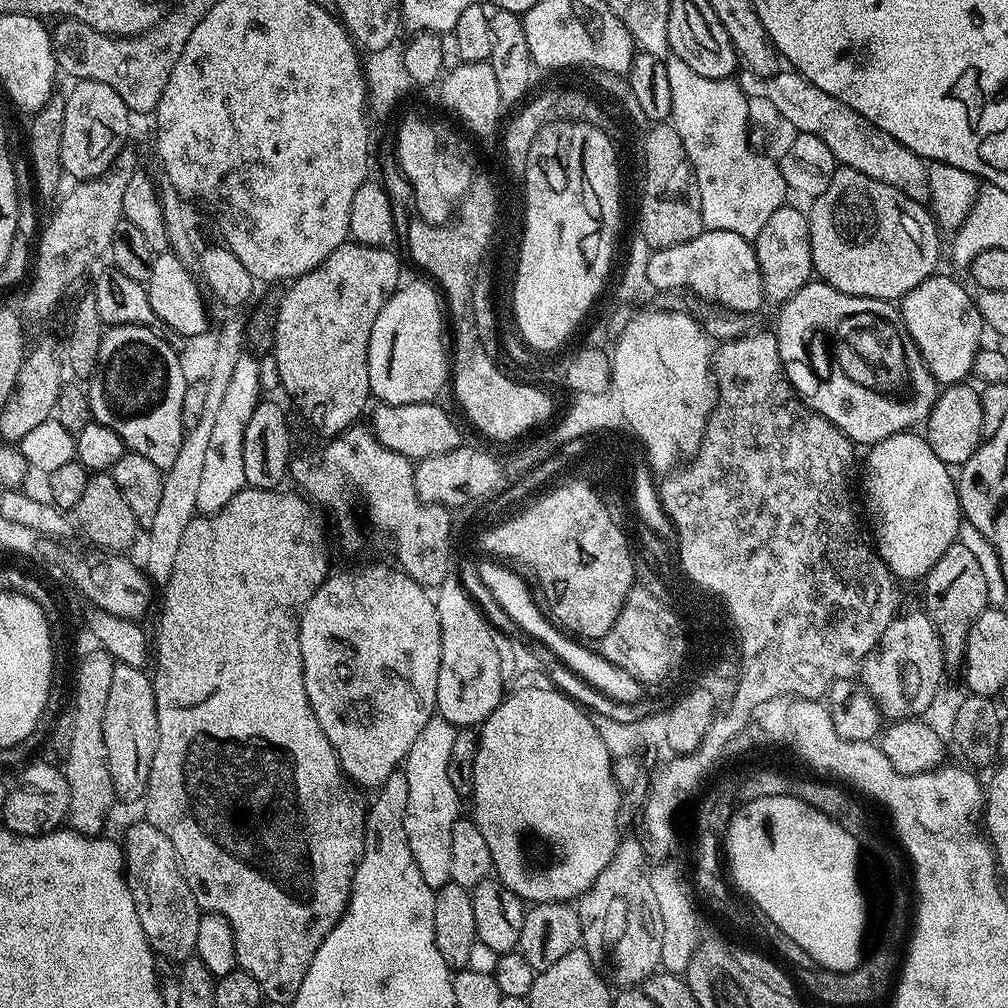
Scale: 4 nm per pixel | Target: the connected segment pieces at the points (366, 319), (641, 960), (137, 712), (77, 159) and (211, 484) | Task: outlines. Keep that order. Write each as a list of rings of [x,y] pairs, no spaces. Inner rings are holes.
[[[346,242],[305,276],[287,285],[288,293],[276,308],[276,343],[274,355],[278,364],[278,378],[283,394],[296,403],[304,420],[324,438],[335,438],[347,432],[357,423],[372,396],[368,347],[370,330],[374,330],[374,318],[378,310],[396,293],[402,283],[400,260],[391,247],[371,248],[365,244]]]
[[[628,836],[623,837],[619,844],[618,850],[615,852],[614,858],[611,859],[611,862],[608,864],[606,870],[602,872],[592,884],[592,888],[584,893],[581,897],[577,899],[576,909],[579,914],[579,924],[580,924],[580,932],[581,932],[581,945],[584,950],[588,952],[592,958],[598,964],[606,963],[614,972],[615,978],[622,982],[621,984],[626,986],[636,986],[648,979],[651,979],[659,969],[661,965],[661,929],[660,929],[660,911],[658,910],[658,900],[654,895],[653,888],[653,877],[652,874],[649,874],[646,868],[646,858],[648,859],[645,845],[643,841],[637,837],[636,838],[628,838]]]
[[[116,665],[114,682],[110,684],[110,699],[106,702],[106,718],[102,722],[102,738],[106,742],[110,782],[116,800],[139,801],[148,791],[150,766],[158,742],[154,682],[145,669]]]
[[[78,80],[71,85],[72,93],[67,93],[64,102],[64,117],[62,118],[62,146],[60,147],[60,166],[65,173],[73,176],[73,181],[92,180],[102,175],[115,164],[120,151],[130,140],[130,125],[128,123],[128,107],[106,86],[106,82],[93,80]]]
[[[243,352],[234,367],[223,401],[221,401],[221,407],[217,411],[215,423],[207,439],[208,445],[196,499],[197,511],[201,515],[217,513],[223,506],[226,506],[227,502],[230,502],[230,499],[234,498],[234,494],[247,487],[242,450],[244,449],[246,422],[262,398],[259,366],[259,359],[255,355]]]

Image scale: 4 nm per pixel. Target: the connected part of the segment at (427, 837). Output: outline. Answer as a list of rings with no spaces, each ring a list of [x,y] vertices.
[[[433,715],[430,722],[418,734],[418,742],[410,746],[410,754],[404,760],[402,771],[408,787],[408,817],[406,834],[410,850],[422,878],[433,888],[439,890],[452,879],[450,874],[450,838],[454,826],[461,819],[462,798],[450,786],[450,750],[458,729],[446,722],[440,715]]]

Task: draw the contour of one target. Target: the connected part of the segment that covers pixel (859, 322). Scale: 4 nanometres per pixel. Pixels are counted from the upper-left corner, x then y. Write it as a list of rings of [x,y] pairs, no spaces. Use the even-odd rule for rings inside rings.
[[[810,282],[806,286],[802,286],[802,290],[795,292],[791,298],[785,300],[779,312],[780,321],[776,324],[774,335],[778,342],[780,361],[784,363],[784,372],[788,375],[792,388],[813,412],[817,412],[819,416],[826,418],[834,426],[838,426],[838,430],[845,432],[853,445],[860,446],[860,444],[864,444],[863,446],[871,446],[877,444],[879,440],[885,440],[899,432],[919,429],[925,423],[932,412],[932,407],[935,406],[938,385],[936,379],[928,373],[928,367],[924,365],[924,359],[921,358],[916,344],[910,338],[904,320],[900,316],[899,307],[895,303],[842,294],[838,290],[834,290],[834,286],[829,284]]]

